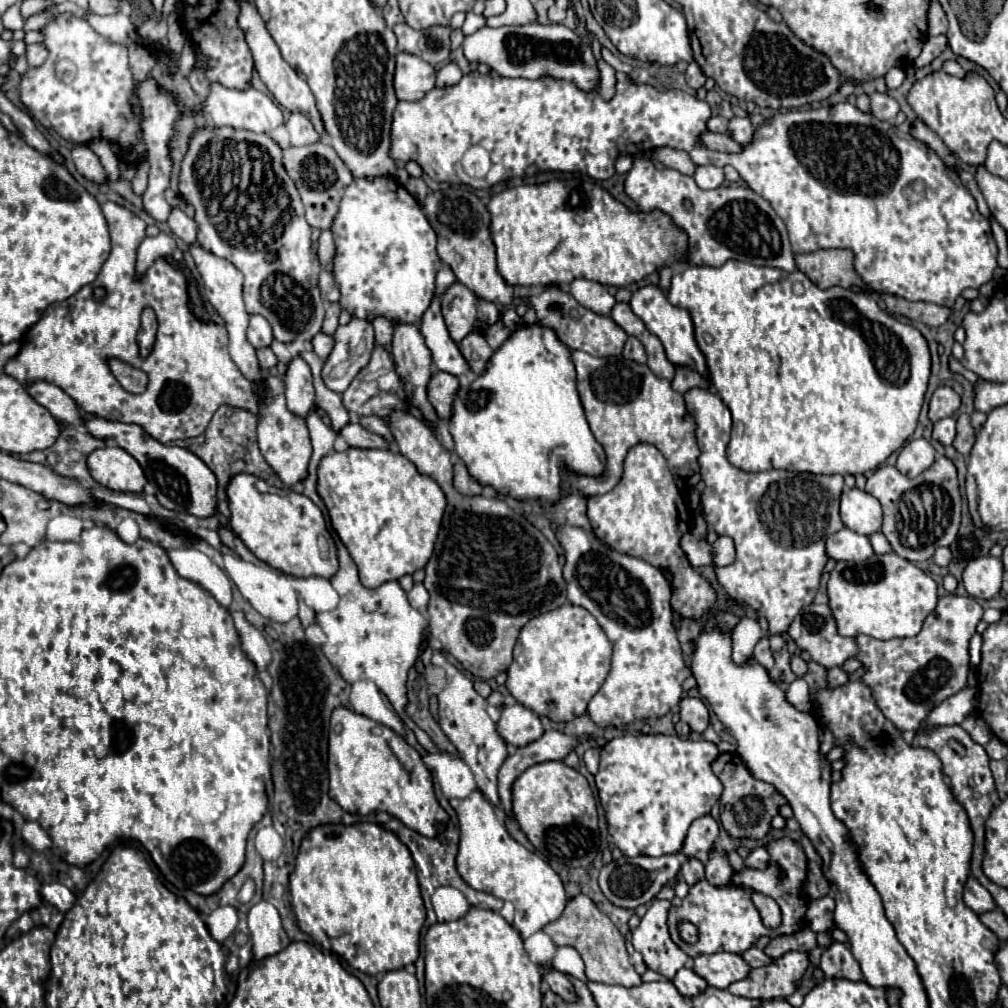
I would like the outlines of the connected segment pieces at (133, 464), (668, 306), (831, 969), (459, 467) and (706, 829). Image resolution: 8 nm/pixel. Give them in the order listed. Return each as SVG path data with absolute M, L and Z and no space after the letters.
M105 446L89 454L89 472L101 484L117 492L143 492L145 474L139 462L119 446Z
M643 286L639 288L633 298L631 298L631 308L633 312L645 322L647 330L651 334L655 334L663 346L665 346L665 352L667 352L667 358L675 364L675 366L689 366L697 372L701 372L703 376L709 376L707 372L707 364L705 364L705 356L701 354L697 342L695 342L695 336L693 336L693 322L689 318L689 312L685 308L679 308L679 306L673 306L665 292L661 290L661 286Z
M833 942L823 952L821 970L827 978L845 978L851 982L863 982L863 974L861 968L857 966L857 960L853 958L851 950L841 942Z
M459 458L453 460L453 470L455 470L455 488L457 488L457 492L467 494L467 496L481 494L483 486L481 486L479 482L475 482L475 480L469 476L465 464L463 464Z
M705 814L705 816L697 818L691 824L681 852L685 856L705 854L705 852L709 852L713 848L715 840L717 840L717 834L719 834L719 824L711 818L711 814Z

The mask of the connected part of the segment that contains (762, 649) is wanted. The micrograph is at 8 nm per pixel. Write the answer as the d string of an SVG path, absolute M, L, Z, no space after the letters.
M759 642L759 644L755 646L755 660L757 660L767 672L775 666L775 660L773 660L773 654L771 654L771 650L769 650L769 644Z

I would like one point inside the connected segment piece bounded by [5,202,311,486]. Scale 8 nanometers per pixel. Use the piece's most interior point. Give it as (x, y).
(191, 374)

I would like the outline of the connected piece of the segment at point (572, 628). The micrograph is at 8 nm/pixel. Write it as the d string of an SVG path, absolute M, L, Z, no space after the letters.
M563 604L547 614L531 618L523 626L519 640L515 644L515 658L507 670L505 686L521 706L529 708L539 718L547 718L551 722L571 722L587 714L587 704L607 678L609 662L611 662L611 642L609 638L605 638L605 632L597 624L597 620L581 606Z

